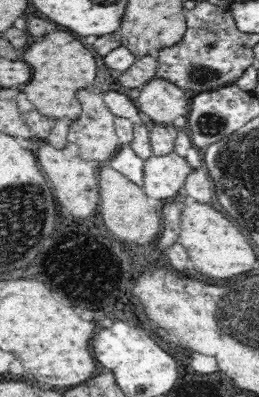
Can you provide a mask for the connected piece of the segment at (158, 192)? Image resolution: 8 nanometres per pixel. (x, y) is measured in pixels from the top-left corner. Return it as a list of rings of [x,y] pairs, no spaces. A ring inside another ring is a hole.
[[[176,151],[162,156],[148,156],[144,162],[142,187],[155,202],[179,199],[190,174],[189,162]]]

